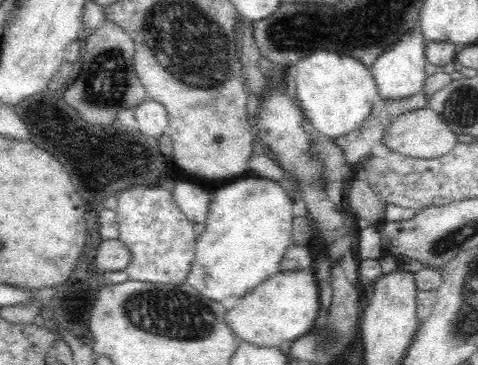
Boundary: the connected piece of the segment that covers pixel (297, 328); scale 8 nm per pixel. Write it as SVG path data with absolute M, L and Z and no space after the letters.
M303 270L278 271L234 303L232 310L226 314L227 325L241 340L256 346L286 349L298 336L304 336L310 326L314 326L320 310L318 300L320 296L315 270L312 274Z

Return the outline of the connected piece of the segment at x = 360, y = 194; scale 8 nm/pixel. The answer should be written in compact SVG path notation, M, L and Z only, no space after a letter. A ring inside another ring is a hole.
M364 178L350 182L345 206L357 219L364 218L370 225L378 227L385 220L386 203L375 196Z

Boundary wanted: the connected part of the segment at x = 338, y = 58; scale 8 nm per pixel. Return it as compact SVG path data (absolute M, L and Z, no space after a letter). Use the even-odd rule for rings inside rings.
M316 50L297 62L297 100L303 114L313 124L316 131L330 139L348 135L357 130L379 97L375 79L370 68L354 60L352 56Z

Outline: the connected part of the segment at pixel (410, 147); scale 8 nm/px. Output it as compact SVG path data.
M427 106L400 114L385 131L382 144L392 152L412 158L432 159L448 154L456 146L456 134Z

